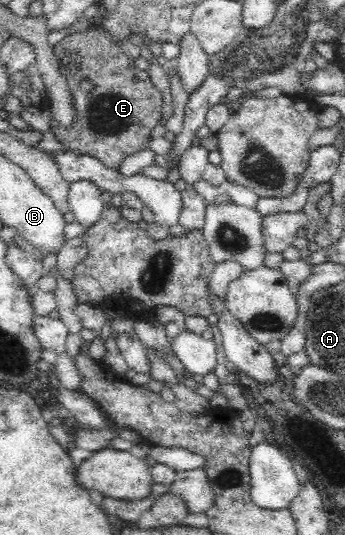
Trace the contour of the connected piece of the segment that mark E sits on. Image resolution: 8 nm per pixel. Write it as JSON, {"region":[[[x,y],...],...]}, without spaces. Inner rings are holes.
{"region":[[[100,25],[70,34],[54,46],[53,54],[59,72],[65,76],[71,94],[73,117],[71,127],[61,125],[51,119],[51,133],[63,145],[63,149],[75,150],[99,160],[109,169],[117,169],[125,158],[134,158],[142,150],[147,150],[151,131],[161,123],[161,92],[151,83],[146,71],[129,71],[131,58],[125,57],[120,44]],[[71,54],[75,61],[64,63],[62,59]],[[81,79],[93,79],[95,91],[85,94],[79,90]]]}

